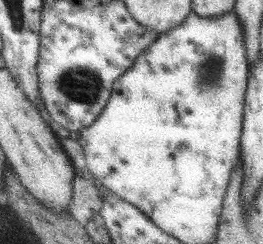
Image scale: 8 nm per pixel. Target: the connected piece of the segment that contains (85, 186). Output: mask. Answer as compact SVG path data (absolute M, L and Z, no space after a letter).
M78 175L74 181L72 206L69 211L85 227L96 214L102 212L104 199L102 199L103 195L100 189L92 180L84 179Z

